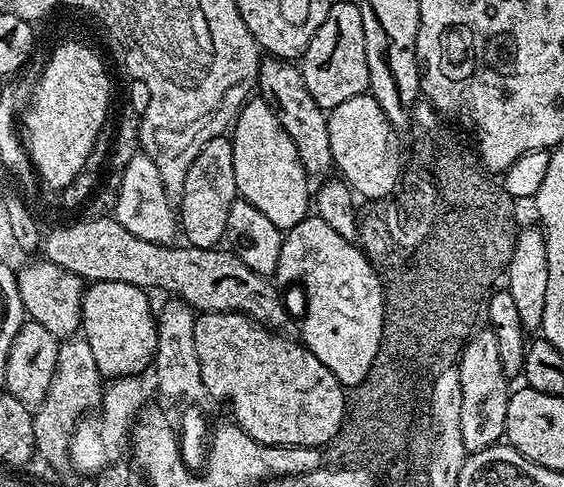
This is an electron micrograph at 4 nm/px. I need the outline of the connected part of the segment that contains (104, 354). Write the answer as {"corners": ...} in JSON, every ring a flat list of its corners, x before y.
{"corners":[[91,282,82,291,81,337,85,338,92,356,96,356,96,368,103,379,115,376,138,376,141,370,151,369,158,324,155,307,150,307,151,295,139,286,119,282]]}

